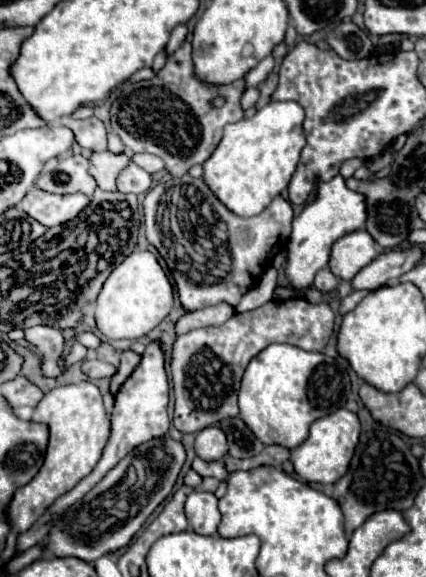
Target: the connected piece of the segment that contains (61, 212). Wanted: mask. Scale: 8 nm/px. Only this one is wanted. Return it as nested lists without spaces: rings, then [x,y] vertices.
[[[32,187],[26,197],[22,199],[20,207],[40,221],[46,227],[56,227],[62,223],[72,221],[84,207],[90,205],[90,197],[84,193],[74,195],[54,195],[48,191],[42,191],[38,187]]]

